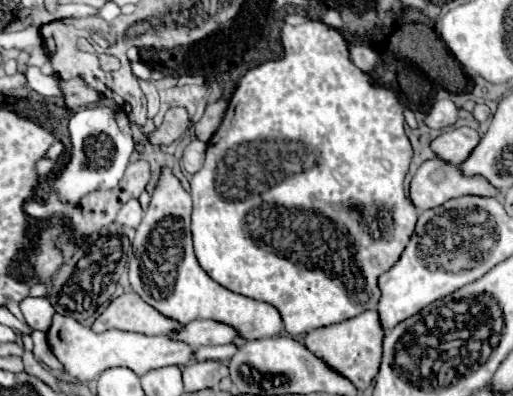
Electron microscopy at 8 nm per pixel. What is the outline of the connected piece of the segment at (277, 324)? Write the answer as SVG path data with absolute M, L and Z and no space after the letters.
M163 169L161 173L161 181L151 197L151 203L141 219L141 225L135 229L135 237L131 241L133 253L129 259L129 283L131 289L151 307L155 307L159 313L163 313L165 317L171 317L175 321L179 321L181 325L193 321L193 319L215 319L221 323L227 323L231 327L235 327L239 331L241 337L247 339L263 339L263 337L273 337L279 331L283 331L283 321L279 311L263 301L255 301L243 295L237 295L225 287L221 287L219 283L215 283L197 263L195 253L193 253L193 243L191 243L191 197L189 193L181 187L181 183L177 181L177 177L169 171Z

